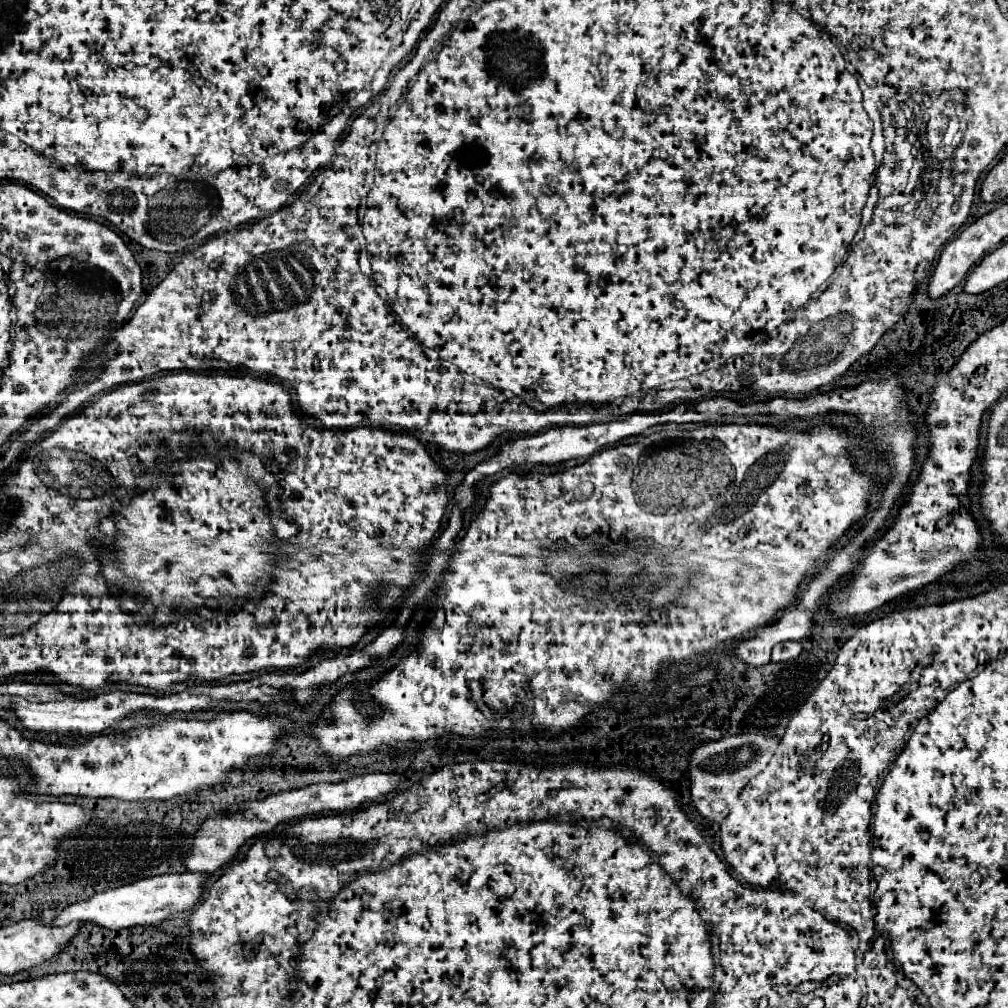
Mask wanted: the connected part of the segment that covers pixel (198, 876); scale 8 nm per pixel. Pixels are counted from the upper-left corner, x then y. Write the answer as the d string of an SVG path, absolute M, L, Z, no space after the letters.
M174 873L174 875L158 875L158 877L140 879L136 883L108 889L108 891L92 895L90 899L68 905L52 921L52 925L64 927L72 921L94 923L94 925L106 927L106 929L130 929L130 927L138 927L138 925L156 925L156 923L172 917L178 911L192 909L198 903L200 887L204 885L204 881L208 877L210 877L208 873Z

